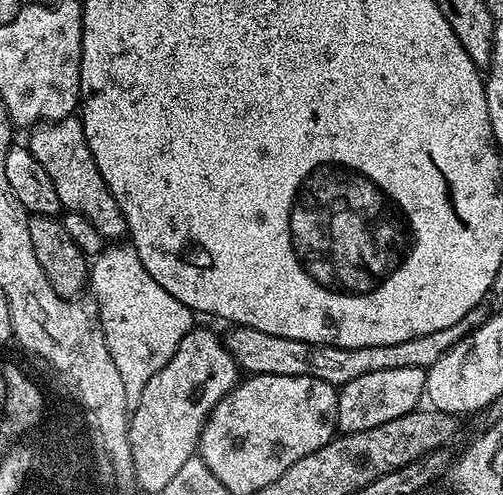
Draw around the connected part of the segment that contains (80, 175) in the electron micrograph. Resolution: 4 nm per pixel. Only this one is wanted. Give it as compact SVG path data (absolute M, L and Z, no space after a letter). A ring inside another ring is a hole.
M72 116L46 122L31 132L27 147L51 176L62 208L66 212L83 215L107 241L124 238L128 232L125 217L95 164L80 118Z

